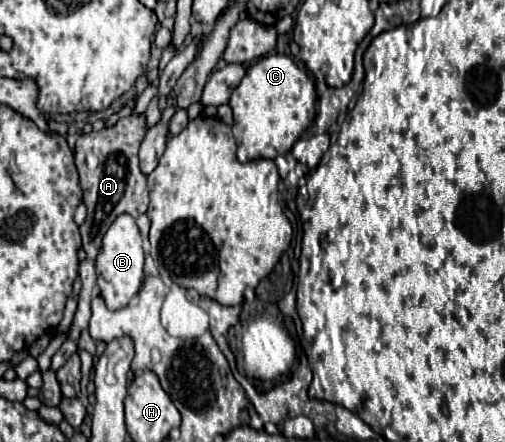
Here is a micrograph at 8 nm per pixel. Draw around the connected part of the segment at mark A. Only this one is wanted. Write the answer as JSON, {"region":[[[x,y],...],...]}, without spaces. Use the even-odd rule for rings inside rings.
{"region":[[[134,114],[128,118],[120,118],[114,126],[82,134],[76,140],[76,168],[80,174],[80,186],[84,192],[84,204],[88,208],[86,222],[80,226],[82,232],[82,248],[86,252],[86,258],[80,262],[80,280],[82,280],[82,292],[78,298],[78,308],[74,314],[74,322],[68,330],[68,336],[60,350],[52,356],[52,370],[62,368],[62,364],[76,352],[78,348],[78,338],[84,328],[88,328],[90,322],[90,296],[92,288],[96,286],[96,272],[94,272],[94,260],[98,256],[102,236],[110,228],[110,224],[120,216],[120,214],[130,214],[138,218],[148,210],[148,188],[146,188],[146,174],[140,170],[140,160],[138,160],[138,148],[140,142],[146,134],[146,116],[144,114]],[[134,164],[134,176],[128,176],[132,172]]]}

